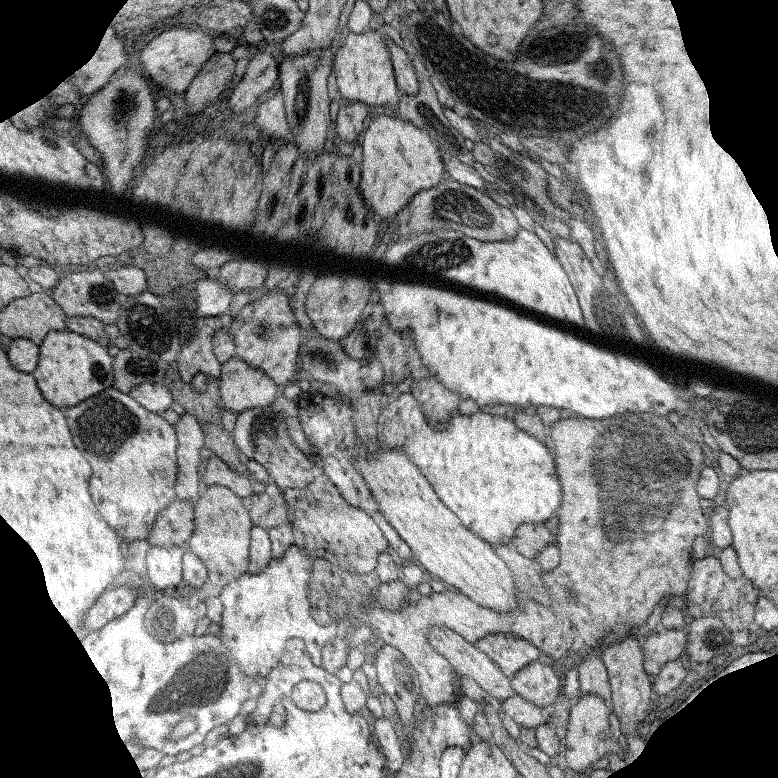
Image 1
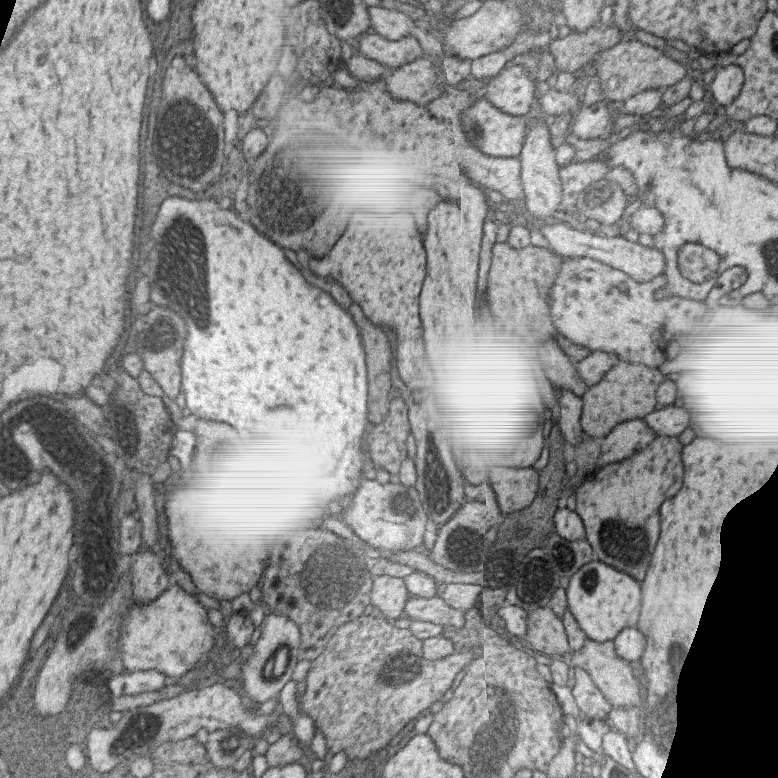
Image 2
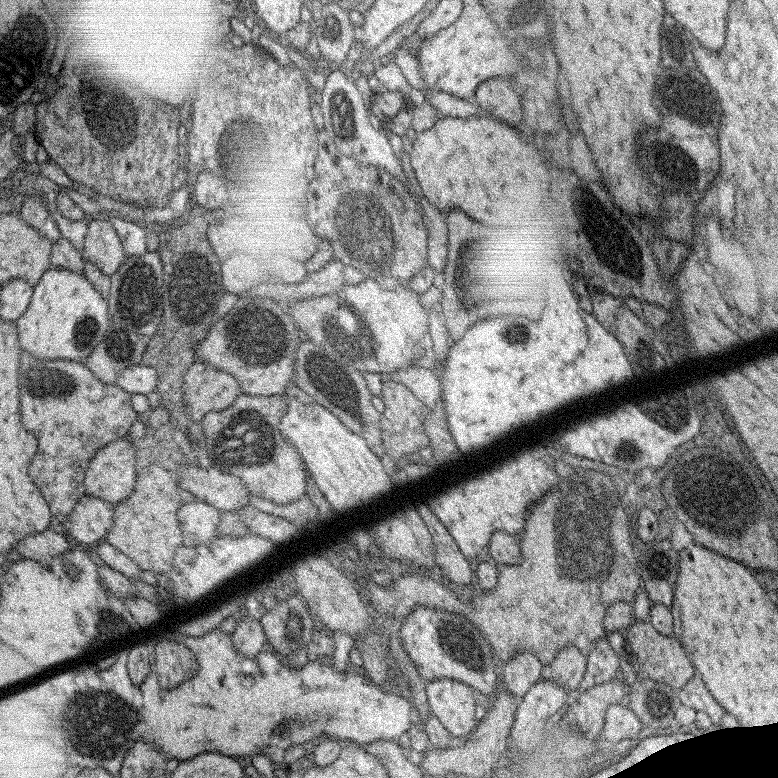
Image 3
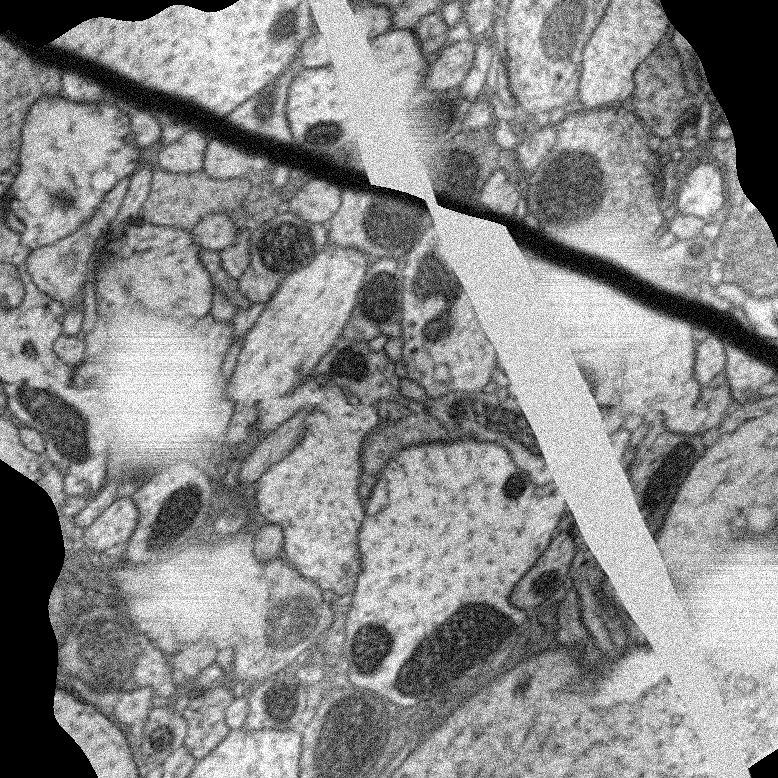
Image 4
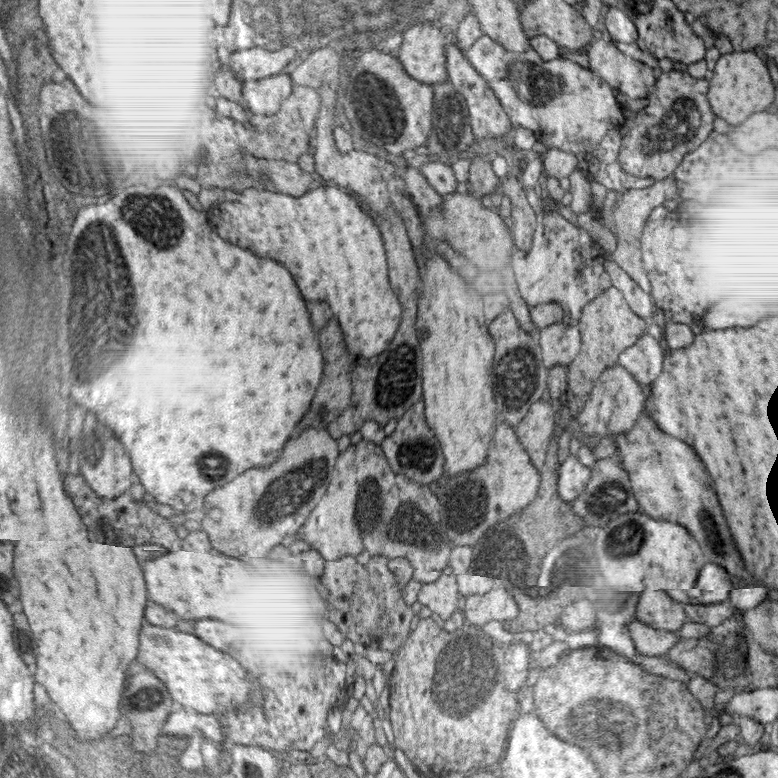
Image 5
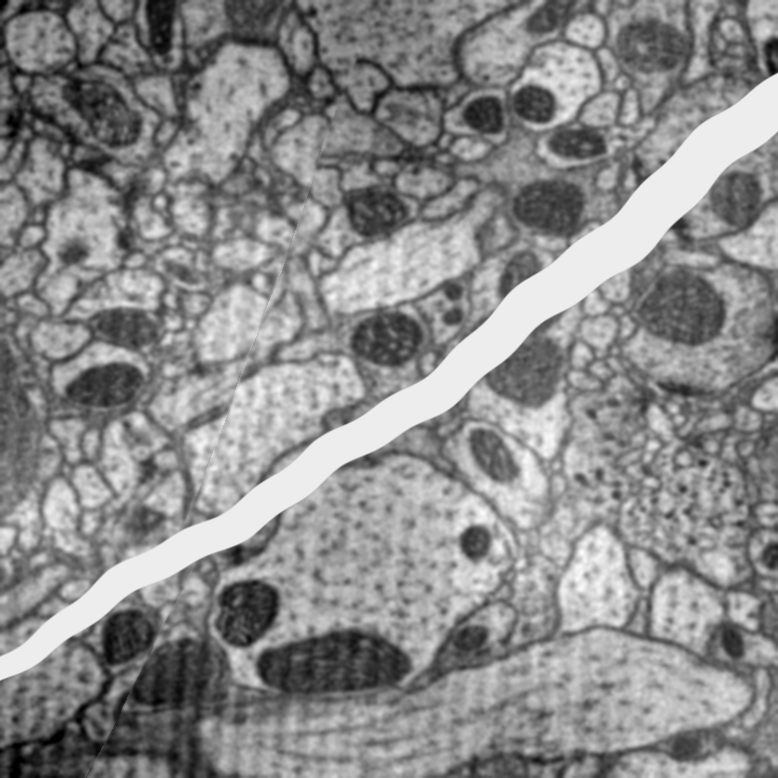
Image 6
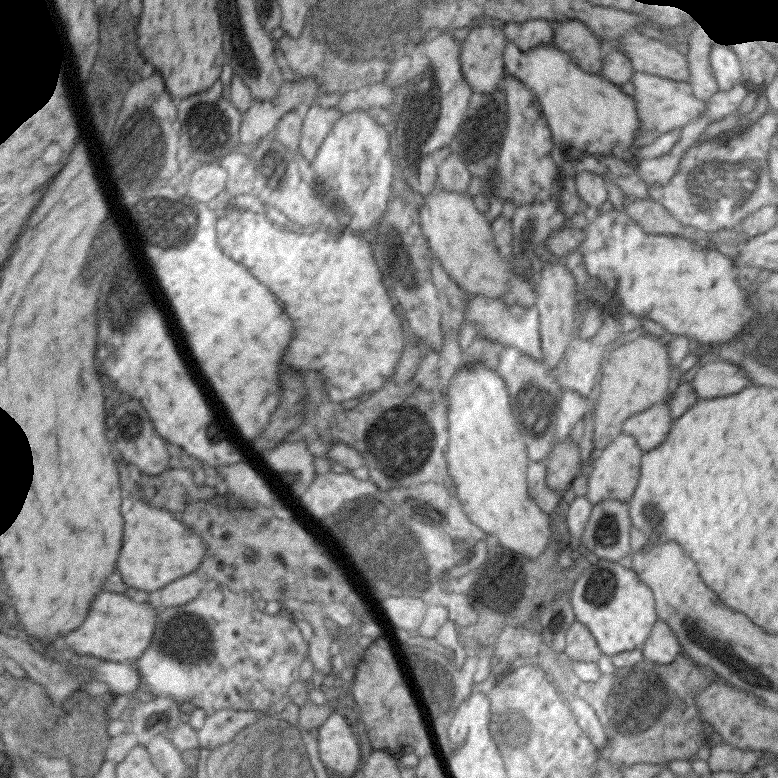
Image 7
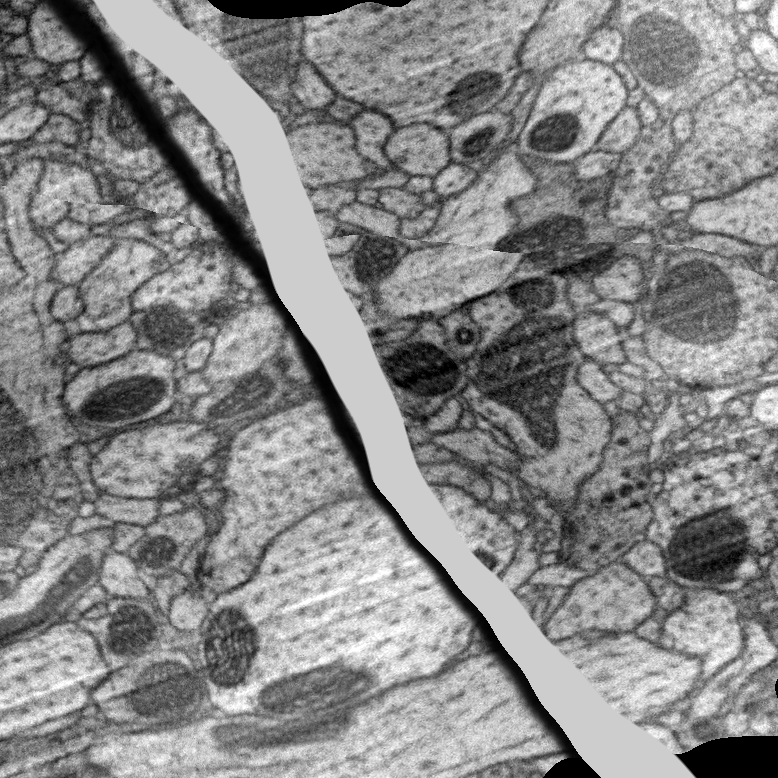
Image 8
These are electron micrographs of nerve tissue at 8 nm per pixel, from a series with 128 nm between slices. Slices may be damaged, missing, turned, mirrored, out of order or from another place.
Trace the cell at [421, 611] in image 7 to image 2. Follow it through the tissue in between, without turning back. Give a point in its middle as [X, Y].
[388, 595]

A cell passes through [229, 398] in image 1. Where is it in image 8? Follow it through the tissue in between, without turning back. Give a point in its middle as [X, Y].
[408, 207]

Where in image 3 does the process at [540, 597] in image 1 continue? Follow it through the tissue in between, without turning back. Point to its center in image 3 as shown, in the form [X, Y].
[450, 558]

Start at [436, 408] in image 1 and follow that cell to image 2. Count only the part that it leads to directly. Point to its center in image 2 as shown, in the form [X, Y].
[377, 354]

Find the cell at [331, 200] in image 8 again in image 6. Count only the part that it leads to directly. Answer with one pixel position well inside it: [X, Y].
[323, 183]

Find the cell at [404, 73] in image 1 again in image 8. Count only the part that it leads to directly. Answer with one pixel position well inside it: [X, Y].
[647, 559]

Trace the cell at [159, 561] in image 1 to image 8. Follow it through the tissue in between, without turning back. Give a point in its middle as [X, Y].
[374, 128]

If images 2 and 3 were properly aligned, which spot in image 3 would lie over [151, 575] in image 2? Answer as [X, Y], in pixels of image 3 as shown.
[487, 96]

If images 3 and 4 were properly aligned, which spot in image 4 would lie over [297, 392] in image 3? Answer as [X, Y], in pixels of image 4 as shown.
[351, 272]

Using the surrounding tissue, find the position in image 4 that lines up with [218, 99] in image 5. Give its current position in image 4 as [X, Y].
[227, 655]

